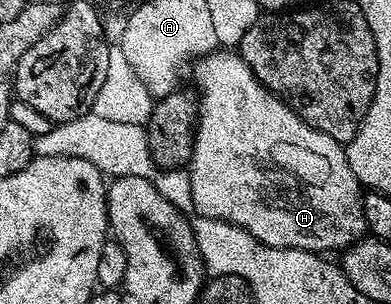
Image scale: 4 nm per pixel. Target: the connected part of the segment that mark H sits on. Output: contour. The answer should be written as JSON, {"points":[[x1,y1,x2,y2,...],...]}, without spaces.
{"points":[[214,50,206,53,202,58,196,59,194,64,196,84,194,87,197,89,199,97,199,122,195,126,195,149,191,155,189,175,191,178,191,197,195,203,196,213,201,216,224,220,229,225,234,225,235,228,244,228,251,233,252,240,259,240,274,248,300,248,306,252,331,254,327,252,337,251,336,253,338,253,340,250,346,250,351,245,364,239,367,232,367,223,363,213,364,193,359,192,361,180,360,177,355,175,355,169,349,166,344,145,339,144,333,138,329,138,329,134,325,134,305,123,297,115,295,109,287,103,286,99,268,92,266,86,255,77,253,70,243,61,243,57,239,55,238,51]]}

